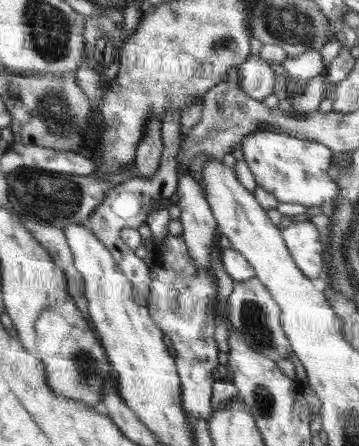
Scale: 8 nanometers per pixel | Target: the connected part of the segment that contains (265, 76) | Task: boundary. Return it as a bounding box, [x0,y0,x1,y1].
[237,56,275,101]

